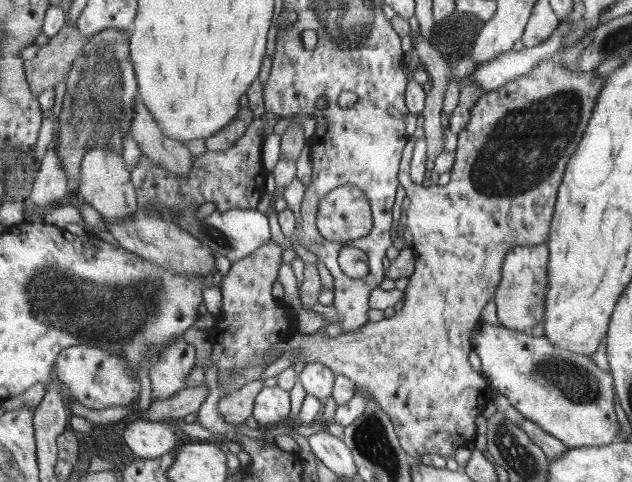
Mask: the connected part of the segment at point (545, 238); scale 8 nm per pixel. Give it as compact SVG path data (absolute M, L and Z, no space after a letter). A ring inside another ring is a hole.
M551 55L551 58L541 59L533 70L528 70L521 77L505 83L503 87L499 87L493 91L489 91L479 100L478 106L472 112L471 122L467 128L458 135L456 158L450 170L451 180L446 185L437 185L425 187L420 184L415 184L411 181L410 165L416 138L413 136L407 137L407 144L401 156L401 164L399 164L399 181L404 188L405 195L409 198L410 203L406 208L403 223L412 233L412 243L415 256L415 272L410 275L407 287L404 289L405 300L401 310L397 310L392 317L386 318L379 323L369 322L361 328L357 328L354 332L343 333L336 337L329 337L326 334L302 335L297 332L289 335L287 341L277 343L275 349L269 353L269 364L277 362L285 352L299 352L297 354L297 362L306 360L308 363L323 363L335 375L345 375L351 377L351 380L356 382L358 388L367 389L371 395L375 396L379 405L387 412L394 424L400 444L402 448L413 459L420 460L423 454L437 454L443 459L454 457L457 454L460 446L470 446L476 436L477 426L475 420L479 418L479 414L487 408L487 404L492 402L490 382L486 377L473 369L469 364L469 354L474 350L474 342L471 335L475 332L475 327L480 322L479 316L485 308L485 304L496 295L498 286L502 279L502 268L507 254L517 246L524 245L541 245L548 243L551 236L551 219L554 214L554 206L557 200L558 186L562 182L562 176L565 174L566 163L569 162L570 156L574 154L575 147L585 134L586 124L589 122L589 117L597 103L598 96L601 94L602 84L605 80L597 75L596 69L591 71L570 71L562 68L559 62L559 55Z

